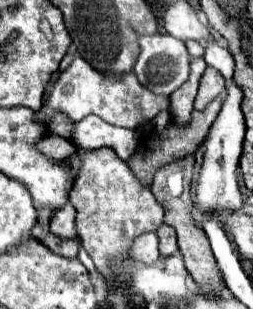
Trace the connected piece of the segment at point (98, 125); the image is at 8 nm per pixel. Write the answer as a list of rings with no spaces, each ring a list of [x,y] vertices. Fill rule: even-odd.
[[[89,115],[81,123],[73,123],[71,143],[75,145],[75,153],[69,159],[65,159],[65,165],[69,167],[73,179],[77,177],[81,167],[81,153],[111,147],[119,155],[119,159],[127,161],[127,157],[131,157],[137,149],[135,131],[113,127],[103,119],[99,119],[97,115]]]

